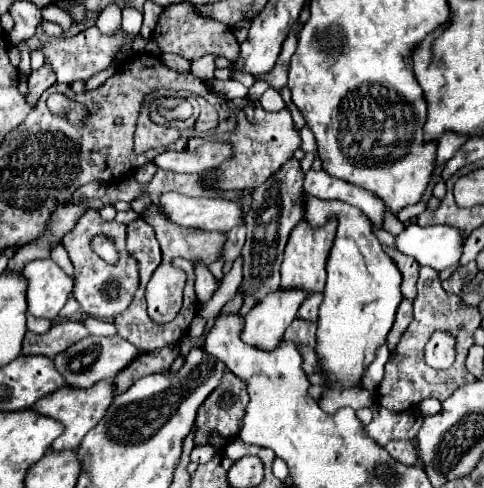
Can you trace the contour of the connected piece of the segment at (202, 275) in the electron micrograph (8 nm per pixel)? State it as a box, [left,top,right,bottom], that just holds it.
[194,262,220,302]

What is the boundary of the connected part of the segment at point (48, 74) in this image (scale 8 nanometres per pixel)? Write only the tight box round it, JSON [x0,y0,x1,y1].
[26,64,56,108]

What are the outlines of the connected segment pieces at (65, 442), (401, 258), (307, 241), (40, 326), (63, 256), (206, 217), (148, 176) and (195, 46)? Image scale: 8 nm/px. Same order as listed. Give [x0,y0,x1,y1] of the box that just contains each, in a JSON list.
[[32,380,116,450],[384,248,418,302],[280,216,338,292],[26,314,52,334],[50,242,74,279],[160,192,244,234],[134,162,156,184],[152,2,238,60]]

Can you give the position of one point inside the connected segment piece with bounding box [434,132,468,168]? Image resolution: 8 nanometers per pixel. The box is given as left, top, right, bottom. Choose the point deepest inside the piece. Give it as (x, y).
(447, 145)

